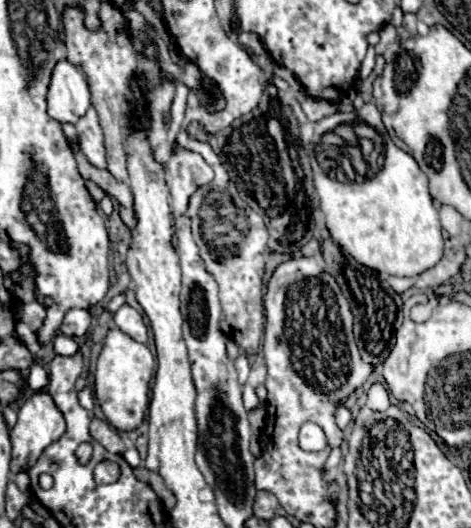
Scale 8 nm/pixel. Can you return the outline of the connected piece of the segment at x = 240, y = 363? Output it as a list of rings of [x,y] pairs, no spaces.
[[[239,354],[237,360],[235,360],[235,368],[237,368],[237,374],[239,374],[239,382],[245,384],[247,376],[249,376],[249,360],[245,354]]]

